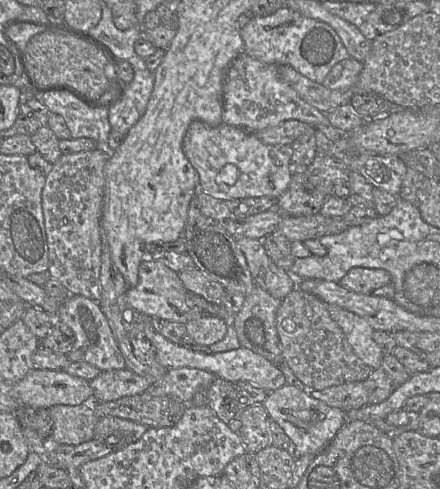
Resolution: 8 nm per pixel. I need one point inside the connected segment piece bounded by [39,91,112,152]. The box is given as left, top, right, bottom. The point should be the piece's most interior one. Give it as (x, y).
(83, 121)

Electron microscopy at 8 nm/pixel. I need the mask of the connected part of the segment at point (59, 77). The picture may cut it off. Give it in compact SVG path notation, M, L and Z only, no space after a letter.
M40 33L29 40L23 51L27 71L39 85L69 85L97 104L108 104L117 96L116 59L108 58L86 40L68 34Z

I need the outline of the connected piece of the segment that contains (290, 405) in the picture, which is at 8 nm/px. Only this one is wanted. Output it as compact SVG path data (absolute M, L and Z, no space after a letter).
M292 384L270 392L263 405L271 419L277 422L295 445L295 459L305 454L318 455L333 440L337 432L347 422L346 412L330 407L311 396L309 390L303 390Z

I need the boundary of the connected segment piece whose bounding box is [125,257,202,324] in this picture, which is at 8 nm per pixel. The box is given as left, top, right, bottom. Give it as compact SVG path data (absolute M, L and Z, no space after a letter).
M146 257L139 266L138 284L135 287L128 288L125 293L126 302L132 309L149 317L183 324L202 316L198 310L187 303L186 296L187 290L178 273L150 257Z

